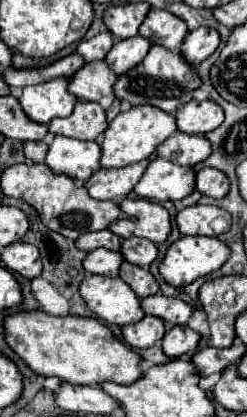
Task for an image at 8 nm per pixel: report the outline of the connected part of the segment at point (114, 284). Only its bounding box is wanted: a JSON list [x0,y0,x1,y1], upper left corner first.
[79,276,145,324]

